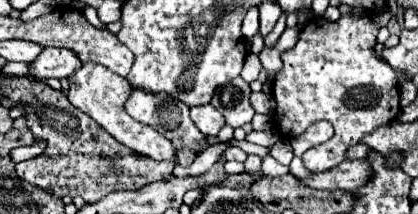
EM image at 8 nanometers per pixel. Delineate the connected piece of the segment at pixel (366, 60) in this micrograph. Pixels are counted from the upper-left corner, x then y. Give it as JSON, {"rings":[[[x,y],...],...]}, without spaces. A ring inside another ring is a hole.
{"rings":[[[342,16],[338,22],[328,22],[324,18],[312,18],[300,32],[300,38],[294,48],[282,52],[282,70],[276,74],[272,94],[276,98],[276,122],[278,132],[284,136],[300,136],[312,122],[328,120],[334,126],[334,138],[328,142],[314,146],[304,152],[302,160],[304,166],[310,172],[324,172],[340,162],[344,162],[344,154],[350,146],[358,144],[358,140],[372,132],[374,128],[388,124],[396,118],[396,112],[400,112],[400,90],[398,90],[398,78],[394,76],[394,70],[388,64],[382,64],[374,58],[372,46],[376,44],[378,28],[372,24],[370,18],[354,18],[354,16]]]}

